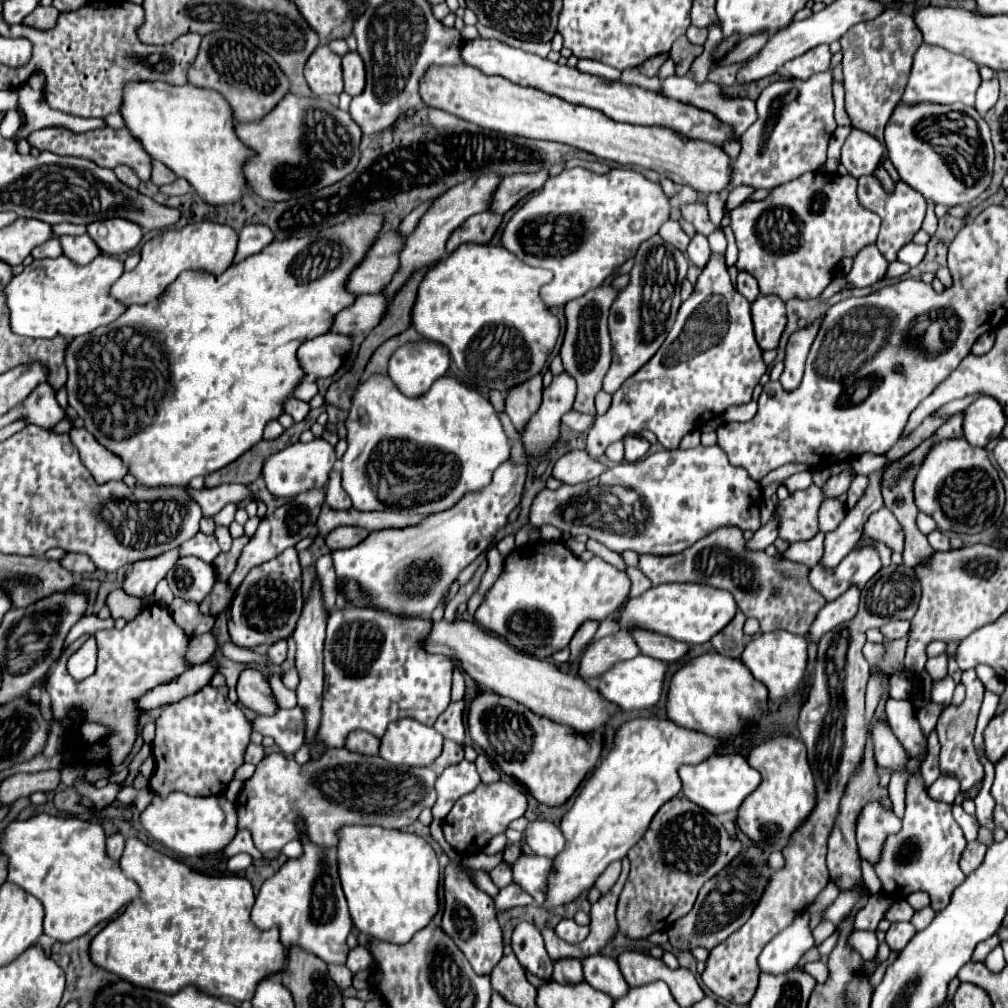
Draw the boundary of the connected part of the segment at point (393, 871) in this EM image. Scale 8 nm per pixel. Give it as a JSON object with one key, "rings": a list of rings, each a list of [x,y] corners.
{"rings":[[[353,826],[341,828],[341,840],[337,844],[339,876],[343,892],[349,902],[353,924],[359,932],[391,944],[407,944],[415,932],[423,930],[431,918],[439,912],[439,862],[433,848],[417,834],[387,830],[379,826]]]}

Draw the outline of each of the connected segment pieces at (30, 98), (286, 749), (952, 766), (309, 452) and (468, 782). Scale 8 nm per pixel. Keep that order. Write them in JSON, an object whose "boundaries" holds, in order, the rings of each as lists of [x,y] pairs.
{"boundaries":[[[[27,82],[17,88],[17,94],[19,94],[17,110],[23,114],[25,122],[19,128],[15,142],[19,142],[21,138],[27,138],[31,132],[41,128],[67,128],[79,134],[79,132],[89,132],[89,130],[105,126],[101,118],[77,118],[77,116],[49,108],[43,94],[39,90],[33,90]]],[[[297,706],[293,710],[277,710],[275,716],[257,716],[253,730],[261,732],[263,736],[271,736],[281,752],[285,756],[291,756],[303,746],[305,722],[301,708]]],[[[967,670],[963,672],[961,676],[961,682],[965,684],[965,690],[967,690],[967,696],[965,696],[965,702],[961,706],[949,706],[941,712],[939,716],[939,722],[937,722],[937,736],[939,736],[939,742],[941,742],[941,756],[939,756],[939,768],[941,768],[941,774],[943,776],[955,776],[961,784],[961,790],[969,790],[977,780],[983,778],[983,766],[981,762],[977,760],[977,754],[975,754],[975,748],[973,748],[973,734],[975,734],[975,724],[977,724],[977,716],[979,716],[979,708],[981,708],[981,702],[983,702],[983,684],[981,680],[977,678],[977,672],[975,670]]],[[[315,438],[313,442],[307,444],[291,444],[289,448],[273,454],[265,466],[263,466],[263,478],[267,482],[267,488],[273,496],[297,496],[309,488],[323,488],[329,480],[329,472],[333,470],[335,464],[335,450],[333,446],[323,440],[323,438]]],[[[459,762],[455,766],[449,766],[443,770],[443,774],[437,778],[437,802],[433,806],[433,818],[437,820],[443,820],[449,810],[453,808],[453,804],[473,792],[477,786],[481,784],[479,776],[477,776],[477,770],[475,770],[475,764],[473,762]]]]}

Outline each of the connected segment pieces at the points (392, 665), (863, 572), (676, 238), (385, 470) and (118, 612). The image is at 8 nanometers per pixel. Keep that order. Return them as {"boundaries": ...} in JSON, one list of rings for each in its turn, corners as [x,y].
{"boundaries":[[[[343,608],[331,612],[327,620],[327,636],[323,648],[325,664],[325,692],[323,692],[323,724],[321,740],[329,748],[343,748],[345,738],[353,730],[365,730],[381,738],[387,726],[401,718],[415,718],[421,724],[433,726],[437,716],[451,702],[451,674],[453,662],[445,656],[425,654],[419,640],[427,636],[431,628],[429,618],[399,618],[389,612],[367,608]]],[[[863,546],[859,550],[851,550],[835,568],[815,566],[815,570],[809,572],[809,582],[825,596],[825,600],[835,600],[851,586],[863,588],[879,568],[879,552],[873,550],[873,546]]],[[[667,220],[667,222],[659,228],[659,236],[661,236],[665,242],[673,244],[675,248],[679,248],[681,252],[685,252],[687,244],[689,244],[689,240],[691,240],[691,238],[681,230],[681,226],[679,226],[675,220]]],[[[371,376],[353,396],[353,408],[347,418],[347,442],[349,448],[341,458],[341,476],[343,488],[355,510],[413,514],[449,510],[465,494],[485,488],[491,482],[495,468],[509,460],[509,440],[491,402],[451,376],[435,380],[433,388],[419,400],[407,400],[407,396],[401,396],[401,392],[393,388],[389,376]]],[[[121,590],[109,592],[107,598],[105,598],[105,604],[107,604],[107,608],[111,610],[113,620],[123,618],[125,622],[135,620],[135,618],[143,612],[143,608],[145,608],[145,604],[143,604],[139,598],[125,596],[125,592],[121,592]]]]}

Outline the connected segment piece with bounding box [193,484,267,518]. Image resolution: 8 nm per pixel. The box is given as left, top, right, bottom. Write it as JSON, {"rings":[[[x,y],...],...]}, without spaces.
{"rings":[[[221,484],[221,486],[215,486],[215,488],[193,490],[193,498],[195,498],[197,504],[201,506],[205,518],[215,516],[215,514],[217,514],[223,506],[227,506],[229,502],[239,504],[239,502],[245,500],[245,498],[251,498],[257,502],[257,516],[259,518],[264,518],[267,512],[265,503],[261,499],[256,498],[253,492],[251,492],[247,486],[243,486],[243,484]]]}

